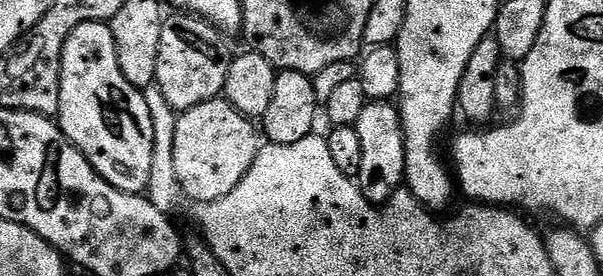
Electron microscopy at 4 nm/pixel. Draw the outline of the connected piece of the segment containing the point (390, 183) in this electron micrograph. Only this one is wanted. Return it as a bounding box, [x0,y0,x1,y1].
[356,99,405,203]

